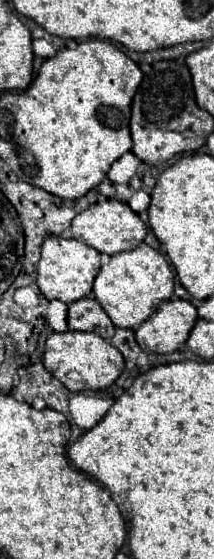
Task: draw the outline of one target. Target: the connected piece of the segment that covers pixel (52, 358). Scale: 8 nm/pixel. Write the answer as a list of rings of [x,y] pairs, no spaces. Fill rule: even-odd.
[[[64,331],[52,333],[45,341],[43,352],[44,366],[60,383],[78,393],[78,391],[106,391],[122,373],[124,359],[120,351],[106,339],[94,333],[82,331]]]

